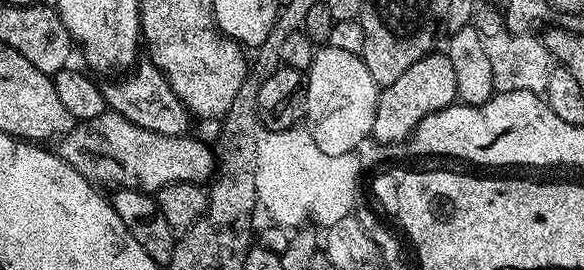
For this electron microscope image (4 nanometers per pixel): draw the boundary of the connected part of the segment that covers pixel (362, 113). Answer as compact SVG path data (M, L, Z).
M329 47L317 50L312 59L312 67L306 73L306 112L305 124L320 150L327 155L342 155L344 152L353 153L365 137L369 138L374 132L374 120L378 114L379 85L372 79L372 71L362 62L357 53L340 51Z

